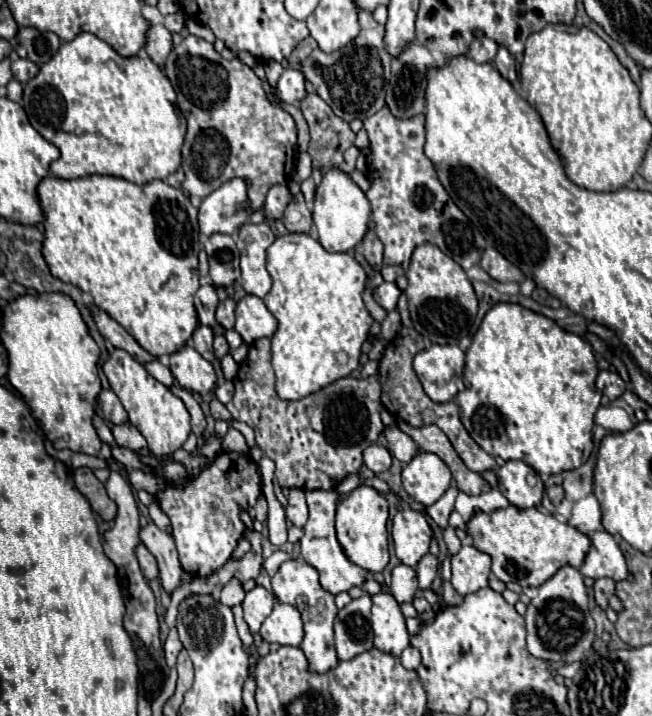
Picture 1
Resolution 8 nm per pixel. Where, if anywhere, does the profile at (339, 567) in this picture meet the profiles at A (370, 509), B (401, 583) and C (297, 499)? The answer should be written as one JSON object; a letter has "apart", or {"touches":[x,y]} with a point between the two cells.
{"A":{"touches":[341,544]},"B":"apart","C":{"touches":[308,509]}}

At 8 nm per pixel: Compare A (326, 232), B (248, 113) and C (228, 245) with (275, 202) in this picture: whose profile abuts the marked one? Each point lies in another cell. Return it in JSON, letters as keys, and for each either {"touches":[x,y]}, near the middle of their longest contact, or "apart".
{"A":"apart","B":{"touches":[271,187]},"C":"apart"}

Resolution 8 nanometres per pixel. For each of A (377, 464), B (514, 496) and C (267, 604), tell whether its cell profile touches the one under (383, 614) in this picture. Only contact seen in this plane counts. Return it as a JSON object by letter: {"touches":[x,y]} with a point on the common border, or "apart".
{"A":"apart","B":"apart","C":"apart"}

